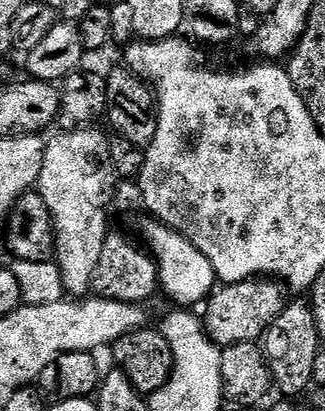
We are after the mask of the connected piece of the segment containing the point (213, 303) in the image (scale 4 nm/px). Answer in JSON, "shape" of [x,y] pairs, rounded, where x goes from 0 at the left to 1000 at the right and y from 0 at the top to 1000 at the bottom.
{"shape":[[[785,676],[674,698],[643,723],[631,742],[634,759],[628,757],[634,803],[658,835],[705,842],[803,830],[886,737],[886,723],[868,713],[865,698],[871,693],[843,676]]]}

